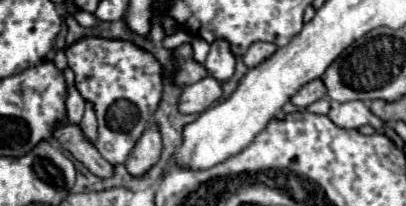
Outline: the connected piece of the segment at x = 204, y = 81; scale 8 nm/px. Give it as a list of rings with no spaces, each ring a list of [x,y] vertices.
[[[204,76],[198,82],[182,88],[182,94],[178,98],[178,110],[182,114],[200,114],[210,108],[220,96],[220,84],[212,76]]]

